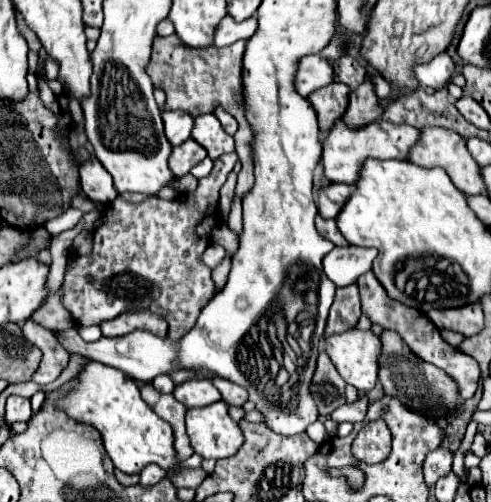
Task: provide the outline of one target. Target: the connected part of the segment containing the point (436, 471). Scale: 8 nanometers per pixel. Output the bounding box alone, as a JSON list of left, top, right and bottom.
[422,446,454,486]

